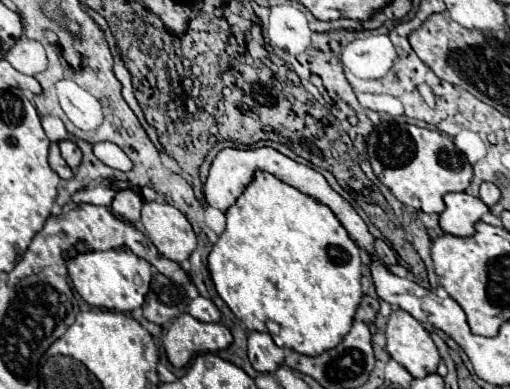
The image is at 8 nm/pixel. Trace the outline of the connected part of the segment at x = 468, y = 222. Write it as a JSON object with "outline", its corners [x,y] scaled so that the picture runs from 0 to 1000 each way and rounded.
{"outline":[[[912,494],[873,499],[869,514],[873,540],[861,550],[861,581],[873,602],[884,607],[927,607],[931,571],[959,545],[959,535],[939,509],[920,504]]]}

